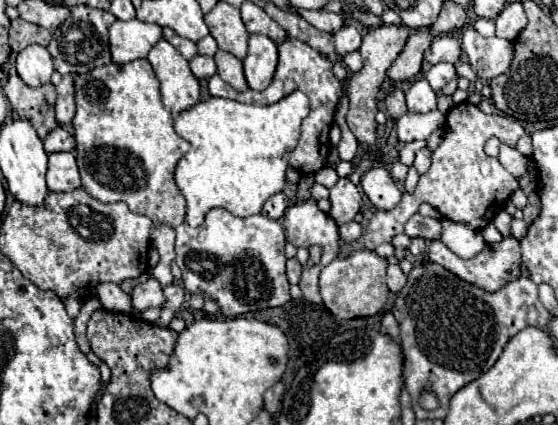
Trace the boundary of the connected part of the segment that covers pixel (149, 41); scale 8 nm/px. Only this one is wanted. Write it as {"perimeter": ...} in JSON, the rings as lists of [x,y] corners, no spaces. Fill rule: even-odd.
{"perimeter":[[[138,19],[114,21],[108,29],[110,55],[114,63],[130,63],[148,55],[162,39],[162,27],[142,23]]]}

